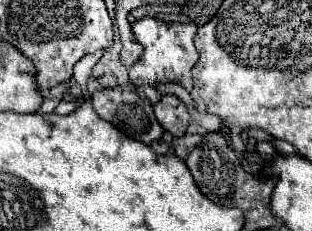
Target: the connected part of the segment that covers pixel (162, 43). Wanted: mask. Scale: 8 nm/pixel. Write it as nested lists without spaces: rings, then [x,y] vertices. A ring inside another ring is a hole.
[[[145,16],[137,22],[133,22],[133,32],[137,40],[145,46],[145,52],[137,64],[129,68],[129,80],[135,86],[149,84],[155,86],[157,82],[177,82],[181,84],[187,92],[191,92],[193,80],[191,80],[191,68],[197,64],[197,50],[193,46],[193,38],[197,32],[195,24],[183,24],[183,22],[163,22],[151,16]]]

